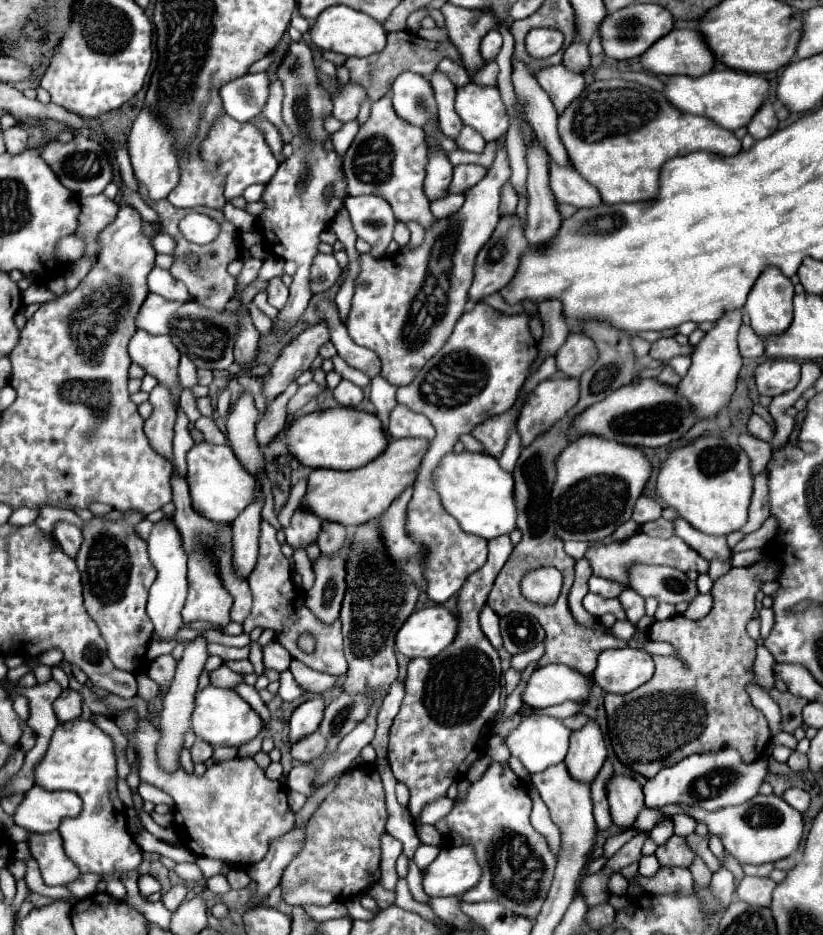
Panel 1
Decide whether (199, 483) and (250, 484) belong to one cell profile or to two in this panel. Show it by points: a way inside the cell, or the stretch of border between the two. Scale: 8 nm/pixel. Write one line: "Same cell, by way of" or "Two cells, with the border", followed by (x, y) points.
Same cell, by way of (224, 487)

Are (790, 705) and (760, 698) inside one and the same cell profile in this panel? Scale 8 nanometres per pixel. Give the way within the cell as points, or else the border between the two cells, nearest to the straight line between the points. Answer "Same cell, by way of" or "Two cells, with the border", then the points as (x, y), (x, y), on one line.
Two cells, with the border (768, 691), (770, 697), (779, 705), (781, 713), (780, 725), (782, 731)

